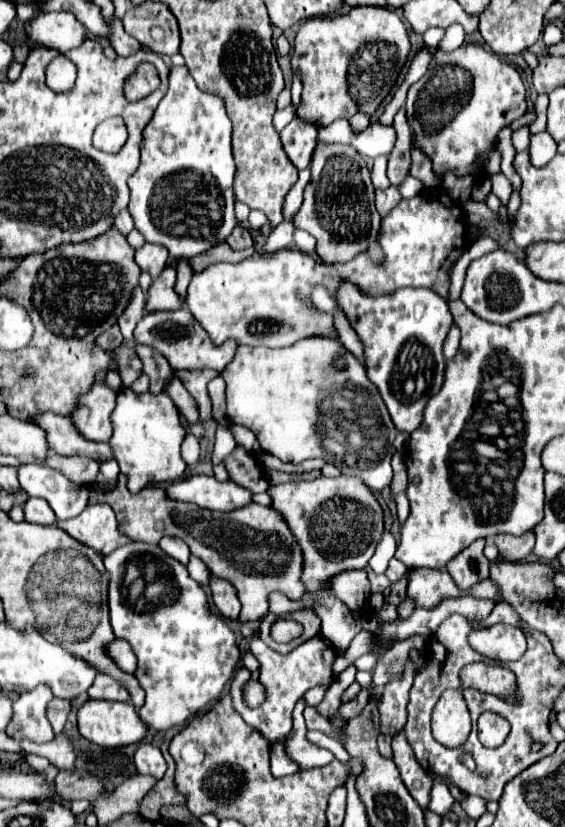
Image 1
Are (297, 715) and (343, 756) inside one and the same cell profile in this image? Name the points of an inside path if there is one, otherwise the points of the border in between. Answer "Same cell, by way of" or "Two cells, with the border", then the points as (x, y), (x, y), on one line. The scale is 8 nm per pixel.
Two cells, with the border (308, 731), (306, 734), (308, 741), (322, 749), (328, 749), (328, 751), (335, 755), (336, 759)

